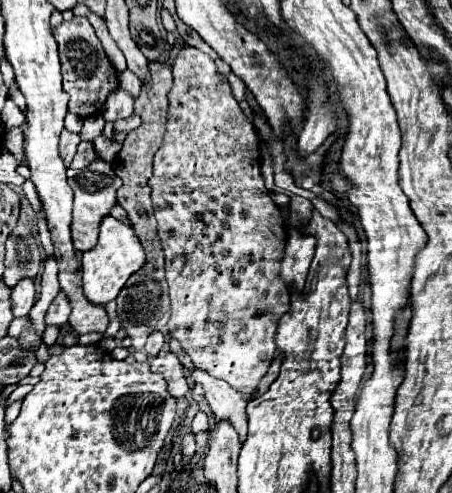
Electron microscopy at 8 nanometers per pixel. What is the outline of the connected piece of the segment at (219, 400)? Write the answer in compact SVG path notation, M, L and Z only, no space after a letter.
M194 369L190 373L190 379L196 385L202 385L204 389L204 399L208 401L212 413L216 419L226 419L234 425L234 429L238 431L240 439L244 441L246 437L246 401L240 401L240 395L234 389L228 389L228 385L224 385L224 381L210 377L208 373Z

